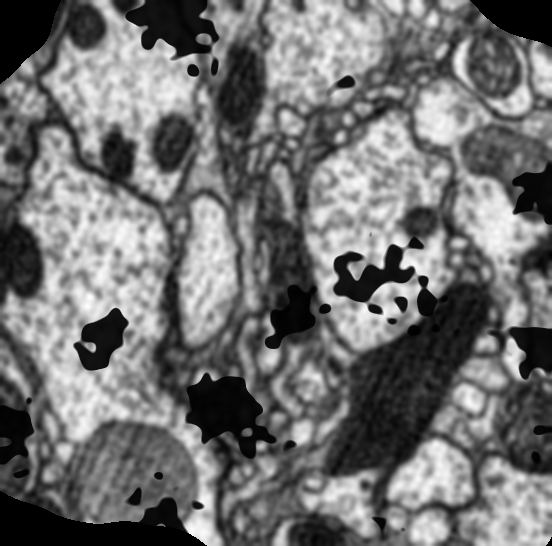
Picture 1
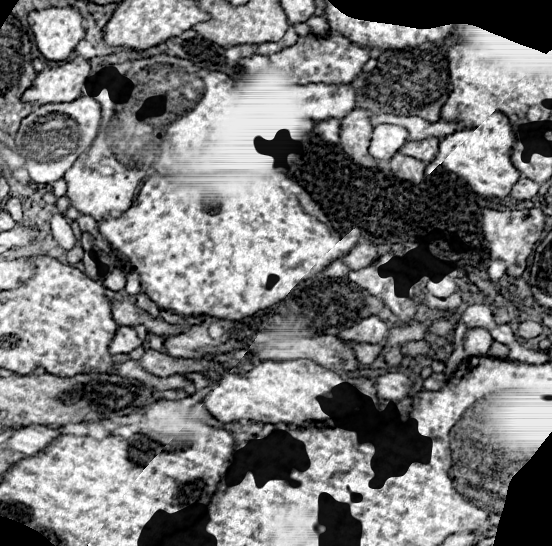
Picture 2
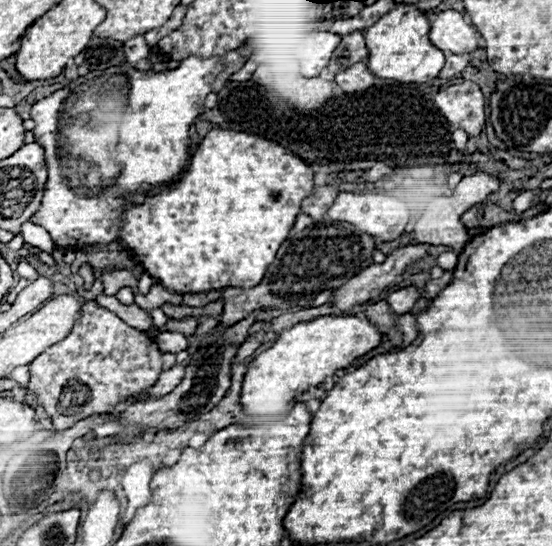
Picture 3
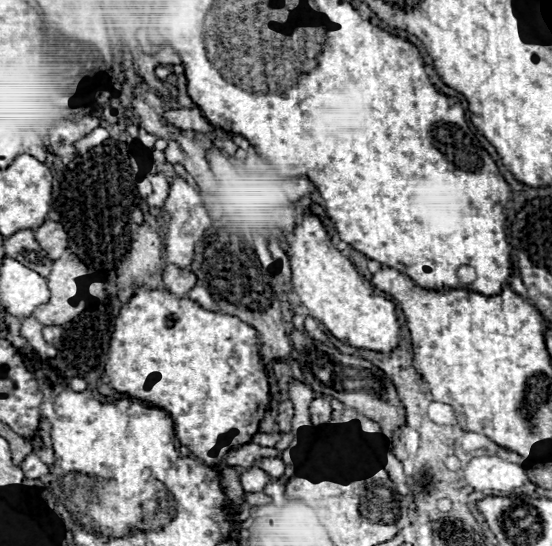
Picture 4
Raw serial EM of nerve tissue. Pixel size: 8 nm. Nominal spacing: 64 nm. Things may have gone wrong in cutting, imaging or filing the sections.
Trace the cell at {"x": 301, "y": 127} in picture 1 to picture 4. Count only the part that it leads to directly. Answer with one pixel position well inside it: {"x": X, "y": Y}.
{"x": 321, "y": 411}

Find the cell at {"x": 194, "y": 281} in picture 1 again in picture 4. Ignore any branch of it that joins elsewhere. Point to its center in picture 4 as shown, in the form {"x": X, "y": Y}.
{"x": 327, "y": 282}

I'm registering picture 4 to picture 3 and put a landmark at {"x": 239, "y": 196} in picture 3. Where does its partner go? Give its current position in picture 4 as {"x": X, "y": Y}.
{"x": 174, "y": 354}

